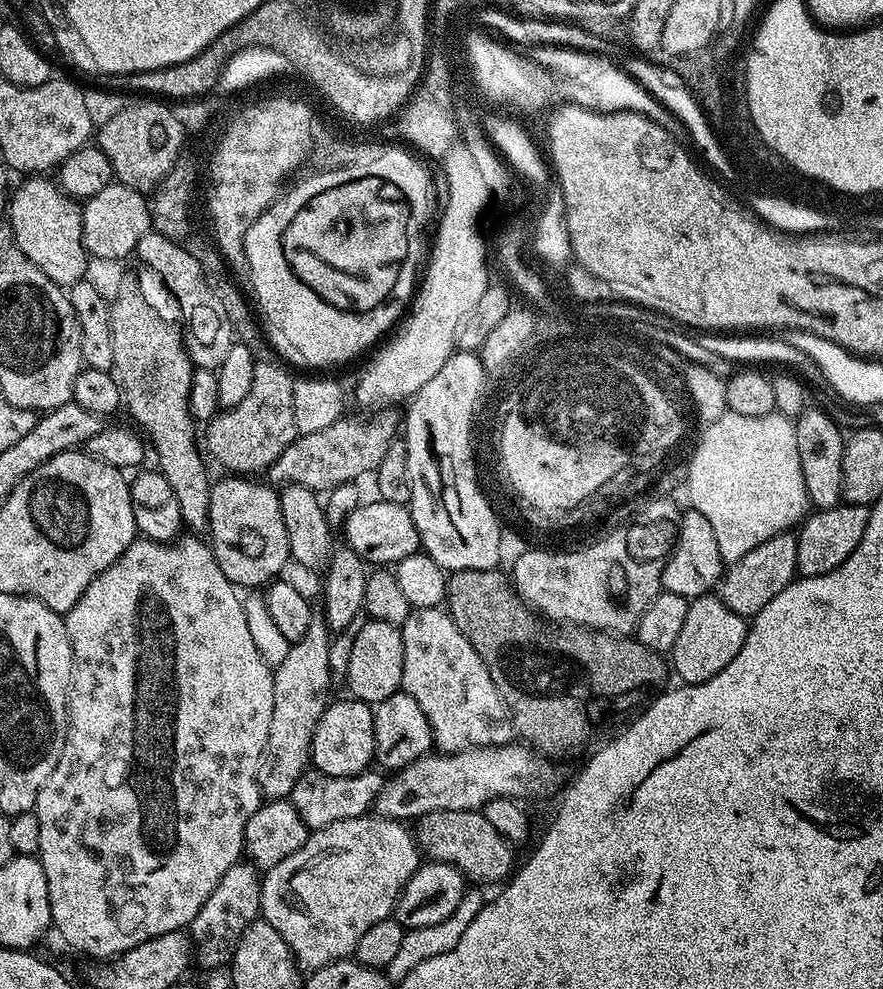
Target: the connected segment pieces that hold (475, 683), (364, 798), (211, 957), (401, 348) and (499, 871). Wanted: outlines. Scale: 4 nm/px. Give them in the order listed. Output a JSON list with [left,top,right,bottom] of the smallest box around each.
[[399,607,514,753],[290,770,386,830],[190,862,261,968],[356,142,493,410],[414,810,514,885]]

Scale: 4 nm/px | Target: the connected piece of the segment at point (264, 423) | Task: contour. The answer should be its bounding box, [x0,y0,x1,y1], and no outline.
[206,363,298,474]

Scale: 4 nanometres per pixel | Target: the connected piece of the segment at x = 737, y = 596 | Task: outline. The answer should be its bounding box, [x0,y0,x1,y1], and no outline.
[718,531,798,618]

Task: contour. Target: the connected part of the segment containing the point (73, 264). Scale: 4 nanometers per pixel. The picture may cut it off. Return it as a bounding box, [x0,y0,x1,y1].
[6,174,90,290]

